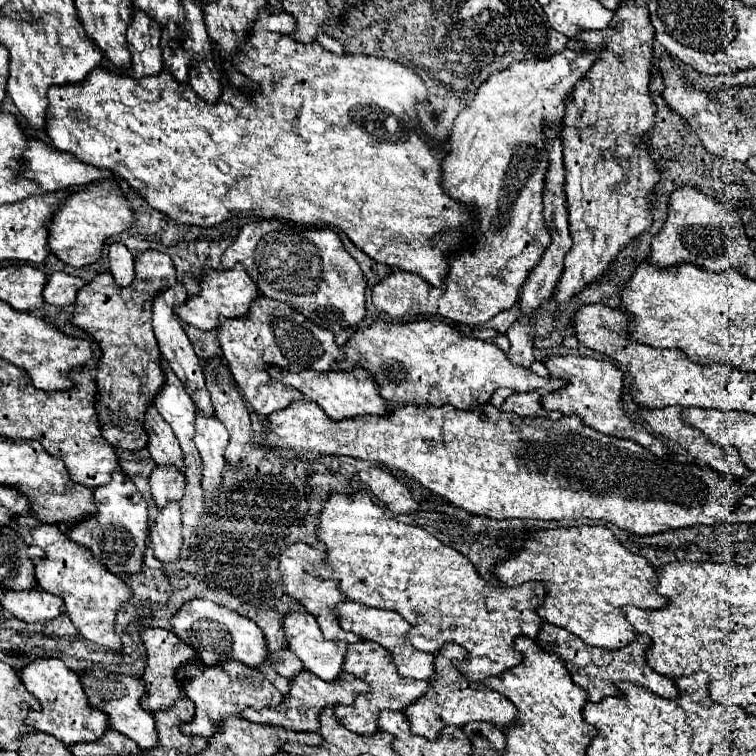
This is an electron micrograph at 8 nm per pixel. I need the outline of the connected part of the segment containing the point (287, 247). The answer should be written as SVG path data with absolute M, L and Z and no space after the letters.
M279 217L271 219L257 219L241 227L235 243L227 247L221 257L221 267L231 269L235 263L241 263L247 269L247 275L255 281L257 289L291 305L295 311L301 311L309 321L339 333L345 327L355 327L365 317L365 279L357 265L357 261L345 251L341 239L337 237L331 227L307 227L291 221L283 221Z

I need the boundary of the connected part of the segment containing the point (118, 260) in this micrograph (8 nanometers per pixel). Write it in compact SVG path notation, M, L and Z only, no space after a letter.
M119 241L109 245L109 271L113 273L115 283L119 287L129 287L133 283L135 261L133 261L133 255L129 253L129 249Z

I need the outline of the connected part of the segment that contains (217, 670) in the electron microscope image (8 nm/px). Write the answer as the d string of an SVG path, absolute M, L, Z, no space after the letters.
M223 661L223 665L183 665L179 669L179 685L183 685L185 695L195 703L195 715L191 721L181 725L185 735L201 735L211 737L217 731L217 723L223 715L239 715L245 705L253 709L263 709L269 705L279 705L283 695L265 679L265 675L257 669L247 669L247 665L239 665L239 661Z

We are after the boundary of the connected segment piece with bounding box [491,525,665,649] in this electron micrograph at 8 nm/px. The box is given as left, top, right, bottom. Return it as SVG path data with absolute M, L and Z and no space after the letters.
M581 525L581 527L557 527L557 529L539 529L525 535L525 543L519 551L513 551L503 561L495 563L491 575L505 585L521 585L527 581L541 581L545 585L545 601L537 609L539 617L545 621L563 627L583 639L587 645L601 649L621 649L635 639L635 629L623 617L623 605L635 605L641 609L663 609L665 601L655 591L655 569L641 555L627 551L607 527L601 525Z

